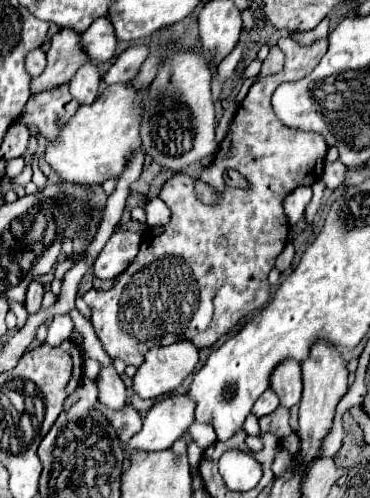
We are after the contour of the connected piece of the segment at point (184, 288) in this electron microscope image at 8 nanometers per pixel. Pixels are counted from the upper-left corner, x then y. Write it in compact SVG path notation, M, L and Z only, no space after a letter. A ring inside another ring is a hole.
M290 35L278 39L278 47L286 55L284 69L272 77L260 79L254 83L240 103L230 131L220 143L220 151L210 167L206 167L200 175L200 181L210 183L216 191L222 193L218 205L204 205L194 193L194 179L178 173L170 177L160 191L160 199L170 207L172 217L164 227L150 227L142 235L140 251L132 265L118 277L118 283L110 291L90 289L82 297L90 305L92 327L108 353L110 359L122 359L126 365L140 367L144 355L152 347L162 347L178 341L190 341L196 347L212 347L222 335L226 335L244 315L262 309L270 297L268 273L274 269L274 261L288 243L288 219L282 209L282 201L288 191L300 187L302 183L312 185L322 177L324 157L326 157L326 141L318 133L306 133L288 129L282 125L270 105L270 97L274 89L284 81L298 81L308 75L326 53L326 39L318 39L312 45L302 45L294 41ZM236 169L246 181L248 189L232 189L224 183L224 171Z

